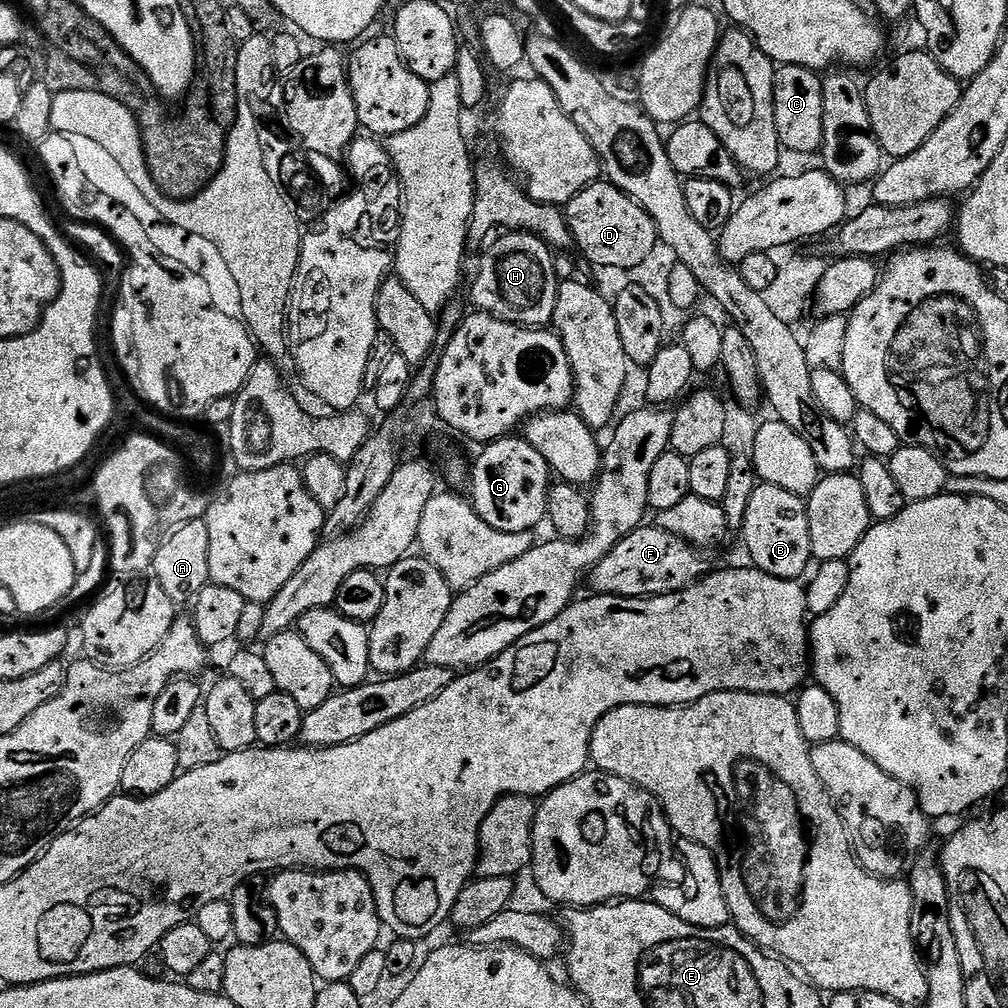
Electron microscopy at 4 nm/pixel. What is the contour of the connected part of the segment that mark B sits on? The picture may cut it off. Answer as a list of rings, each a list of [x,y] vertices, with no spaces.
[[[757,483],[754,494],[750,494],[750,506],[746,506],[742,535],[752,555],[751,563],[766,574],[795,580],[803,577],[803,572],[807,573],[813,563],[807,503],[790,490],[782,490],[782,486]]]

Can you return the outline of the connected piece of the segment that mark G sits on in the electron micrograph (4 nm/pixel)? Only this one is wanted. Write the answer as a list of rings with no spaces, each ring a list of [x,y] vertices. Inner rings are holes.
[[[505,438],[493,440],[483,449],[484,452],[476,460],[476,465],[470,468],[470,483],[472,482],[472,509],[479,514],[482,522],[494,526],[494,530],[503,532],[532,532],[541,523],[545,523],[548,514],[548,490],[550,487],[550,469],[546,458],[534,450],[523,438]]]

